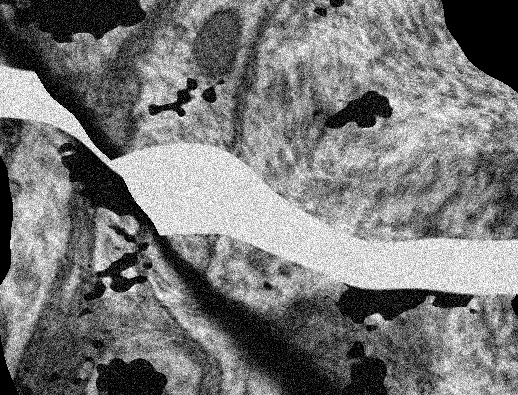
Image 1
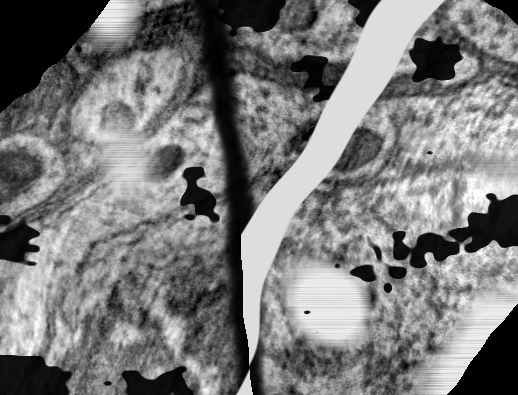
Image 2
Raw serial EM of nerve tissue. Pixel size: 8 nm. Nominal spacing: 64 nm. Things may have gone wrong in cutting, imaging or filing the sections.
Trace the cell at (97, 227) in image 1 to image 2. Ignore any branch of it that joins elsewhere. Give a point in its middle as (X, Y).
(125, 95)

